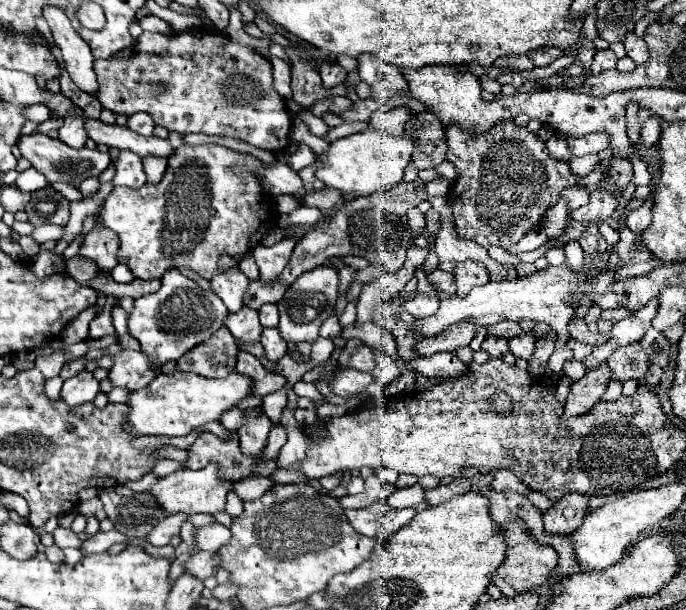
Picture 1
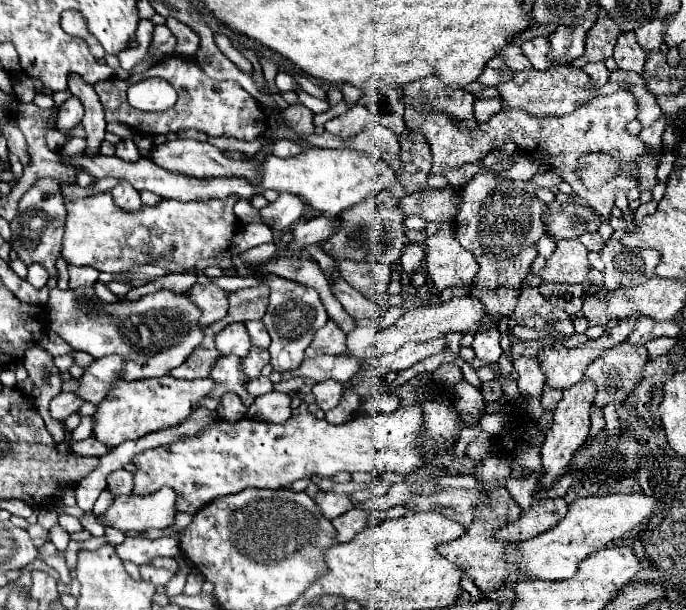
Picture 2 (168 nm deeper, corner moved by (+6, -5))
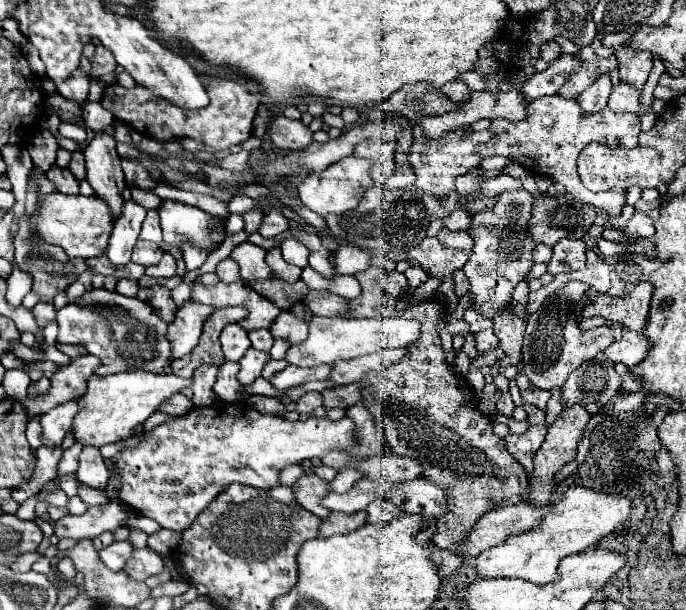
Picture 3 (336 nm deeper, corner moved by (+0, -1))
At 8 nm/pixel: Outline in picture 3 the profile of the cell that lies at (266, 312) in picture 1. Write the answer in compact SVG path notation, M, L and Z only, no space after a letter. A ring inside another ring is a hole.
M258 329L258 331L250 331L248 337L250 337L250 341L252 341L252 347L256 347L258 351L266 351L266 353L270 351L272 341L274 341L274 337L270 335L268 329L266 329L266 331L262 331L262 329Z

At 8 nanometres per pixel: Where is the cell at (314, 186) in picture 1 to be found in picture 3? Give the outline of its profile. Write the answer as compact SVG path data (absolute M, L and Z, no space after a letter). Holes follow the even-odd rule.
M270 209L270 213L264 217L262 225L258 227L258 233L266 239L272 239L272 237L278 237L284 231L288 231L288 227L290 227L288 219L278 209Z

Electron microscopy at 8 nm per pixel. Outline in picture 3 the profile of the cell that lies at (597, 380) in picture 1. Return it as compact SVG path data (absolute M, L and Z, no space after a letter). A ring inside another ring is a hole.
M576 403L568 409L564 409L560 413L560 417L548 427L548 435L534 455L534 471L528 473L528 495L526 495L528 503L546 505L550 501L550 497L554 493L554 473L562 465L566 465L570 459L576 457L576 445L582 439L582 431L588 421L590 421L590 415L586 413L586 409L580 403Z

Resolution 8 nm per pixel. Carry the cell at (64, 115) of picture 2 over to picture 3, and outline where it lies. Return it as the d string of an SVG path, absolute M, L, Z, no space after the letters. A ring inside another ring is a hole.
M76 69L66 83L62 83L58 87L58 93L70 101L76 101L76 103L86 103L86 97L88 97L88 85L90 85L90 75L84 73L82 69Z

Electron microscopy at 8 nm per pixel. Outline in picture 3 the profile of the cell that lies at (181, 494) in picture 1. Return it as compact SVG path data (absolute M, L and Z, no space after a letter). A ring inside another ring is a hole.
M112 499L106 505L90 507L82 515L66 515L56 521L54 533L58 539L94 539L104 531L114 531L122 527L128 519L128 509L118 499Z

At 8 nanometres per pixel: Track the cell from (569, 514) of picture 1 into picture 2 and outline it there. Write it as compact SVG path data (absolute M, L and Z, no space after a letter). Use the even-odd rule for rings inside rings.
M562 497L558 499L536 499L528 511L520 515L516 523L510 523L496 531L496 535L504 541L526 541L530 537L536 537L548 529L552 529L556 523L560 523L568 513L568 505Z

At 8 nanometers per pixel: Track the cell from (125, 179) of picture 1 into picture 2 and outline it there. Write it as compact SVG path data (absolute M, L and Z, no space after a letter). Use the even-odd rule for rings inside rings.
M120 179L120 181L118 181L118 185L116 185L110 193L112 193L112 197L114 197L116 205L118 205L118 207L122 207L122 209L136 211L136 209L140 209L140 205L142 205L138 191L136 191L128 181L124 181L124 179Z

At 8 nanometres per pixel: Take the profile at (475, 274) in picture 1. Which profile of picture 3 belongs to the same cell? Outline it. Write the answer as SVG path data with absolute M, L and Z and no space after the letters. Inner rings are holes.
M442 229L438 233L438 239L444 247L454 247L454 249L462 249L462 251L472 251L472 237L466 231L448 231L448 229Z

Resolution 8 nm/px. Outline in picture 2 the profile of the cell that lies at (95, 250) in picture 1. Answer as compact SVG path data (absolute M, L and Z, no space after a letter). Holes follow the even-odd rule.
M68 265L70 271L70 287L82 287L82 285L94 285L98 279L98 271L90 269L90 267L76 267L76 265Z

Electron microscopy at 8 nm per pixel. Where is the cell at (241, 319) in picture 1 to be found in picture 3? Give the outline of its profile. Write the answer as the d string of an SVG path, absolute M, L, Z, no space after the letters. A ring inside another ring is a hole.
M226 325L220 333L220 345L222 353L228 361L240 361L240 357L250 349L250 339L248 333L240 325Z

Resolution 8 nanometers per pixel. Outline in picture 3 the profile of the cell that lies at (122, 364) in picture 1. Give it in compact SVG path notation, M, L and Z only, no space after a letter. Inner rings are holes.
M88 353L82 357L76 357L68 365L60 367L54 373L54 377L50 379L50 389L46 395L42 395L38 401L34 401L34 399L24 401L24 413L26 413L28 421L32 417L40 417L40 415L48 413L56 405L82 397L82 393L86 389L86 377L90 377L98 365L100 365L98 357Z

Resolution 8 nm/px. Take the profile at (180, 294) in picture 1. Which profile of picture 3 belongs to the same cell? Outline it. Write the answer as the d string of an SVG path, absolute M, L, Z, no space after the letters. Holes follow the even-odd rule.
M94 293L68 303L56 313L58 337L56 343L84 343L86 349L100 359L98 375L142 369L148 373L164 373L170 367L170 343L166 343L168 325L154 313L154 309L136 299L118 293L106 293L106 301L96 299Z

